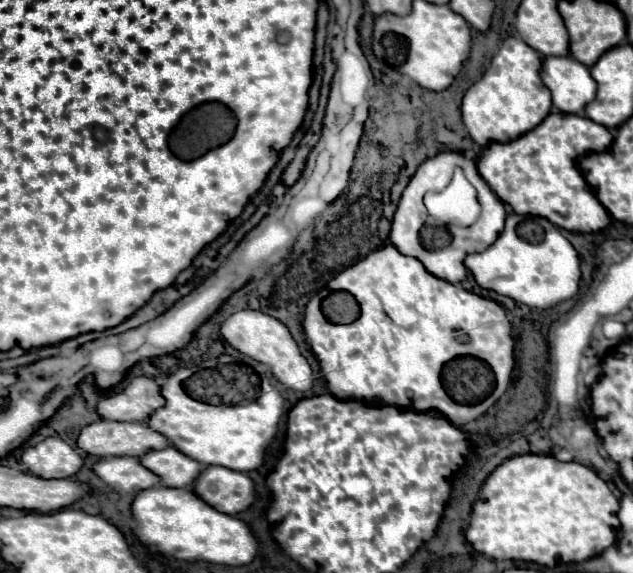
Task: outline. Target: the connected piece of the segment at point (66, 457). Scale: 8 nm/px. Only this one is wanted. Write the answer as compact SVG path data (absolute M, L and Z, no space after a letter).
M47 437L35 447L25 449L23 463L33 475L43 479L65 479L73 477L81 469L83 459L63 439Z

